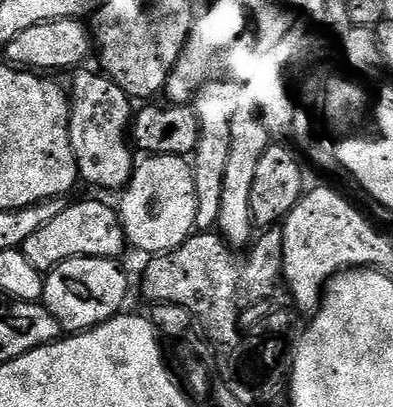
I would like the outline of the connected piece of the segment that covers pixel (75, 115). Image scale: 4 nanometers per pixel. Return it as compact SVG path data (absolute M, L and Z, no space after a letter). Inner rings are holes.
M75 70L74 80L68 83L72 153L78 162L78 174L83 184L91 183L94 187L118 193L129 185L136 166L136 151L128 142L132 100L109 75L86 70Z

